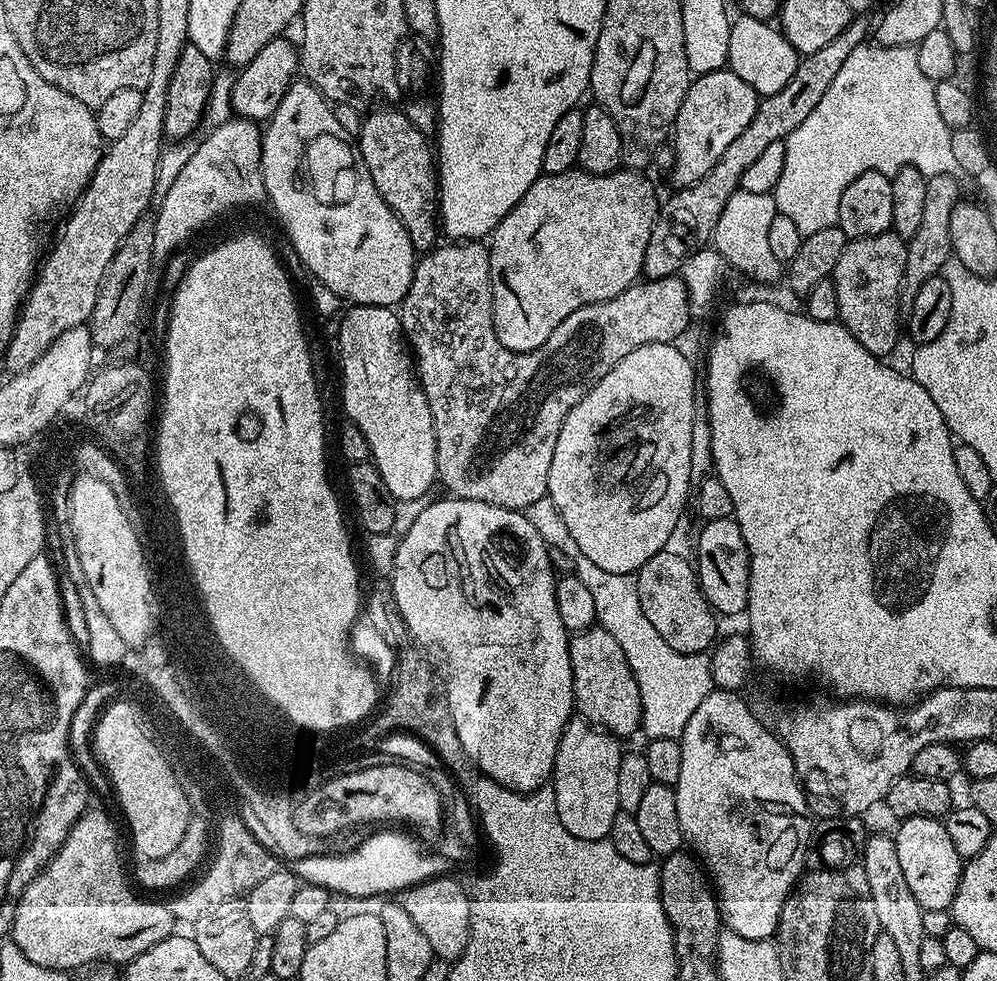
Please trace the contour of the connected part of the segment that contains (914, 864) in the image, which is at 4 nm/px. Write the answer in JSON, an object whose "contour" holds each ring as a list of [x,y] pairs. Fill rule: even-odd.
{"contour":[[[915,816],[909,820],[900,820],[900,829],[894,832],[898,846],[898,863],[902,865],[902,875],[914,893],[918,906],[925,913],[951,909],[954,894],[958,894],[958,882],[962,871],[962,861],[950,834],[946,834],[944,820],[935,816]]]}

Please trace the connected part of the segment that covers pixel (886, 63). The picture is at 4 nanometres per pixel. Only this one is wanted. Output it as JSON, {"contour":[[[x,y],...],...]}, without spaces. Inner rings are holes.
{"contour":[[[865,42],[846,58],[842,70],[838,70],[830,90],[822,94],[822,102],[810,110],[806,122],[798,126],[784,141],[786,146],[786,167],[774,193],[776,211],[786,214],[806,237],[817,230],[837,227],[838,202],[842,202],[842,190],[858,178],[858,174],[881,172],[889,178],[903,167],[916,167],[923,176],[960,172],[957,160],[950,146],[953,129],[942,122],[938,105],[934,102],[935,83],[922,74],[918,66],[915,47],[886,48],[877,42]]]}

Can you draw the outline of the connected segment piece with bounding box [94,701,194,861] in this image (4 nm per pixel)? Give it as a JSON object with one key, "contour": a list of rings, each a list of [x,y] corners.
{"contour":[[[119,701],[119,705],[120,708],[116,708],[109,703],[95,721],[96,756],[100,759],[101,766],[108,771],[109,778],[112,779],[116,800],[124,811],[124,820],[128,823],[129,830],[132,831],[132,844],[140,855],[139,859],[146,861],[166,858],[166,854],[170,854],[170,850],[178,846],[182,834],[186,834],[188,819],[194,815],[194,808],[190,803],[190,796],[184,793],[185,785],[181,782],[170,782],[168,772],[162,770],[160,756],[152,753],[150,746],[146,746],[144,736],[136,729],[134,706],[124,708],[123,701]]]}

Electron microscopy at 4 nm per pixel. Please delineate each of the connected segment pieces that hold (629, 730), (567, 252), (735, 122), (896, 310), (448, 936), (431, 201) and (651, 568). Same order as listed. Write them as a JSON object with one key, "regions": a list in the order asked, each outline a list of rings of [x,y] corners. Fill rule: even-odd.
{"regions":[[[[599,626],[577,632],[569,639],[570,670],[574,678],[575,711],[597,728],[611,732],[617,738],[632,736],[641,731],[642,694],[638,682],[622,654],[622,646]]],[[[573,170],[562,174],[541,174],[536,179],[534,186],[522,194],[518,206],[502,218],[502,222],[493,230],[490,243],[487,245],[488,265],[490,266],[490,278],[492,279],[492,321],[494,322],[494,334],[498,334],[498,342],[506,346],[506,350],[511,352],[533,352],[538,350],[574,314],[574,310],[582,310],[582,306],[597,304],[603,300],[614,298],[622,294],[630,285],[637,283],[641,279],[644,270],[644,259],[646,258],[646,245],[650,242],[650,234],[654,230],[656,221],[660,219],[662,207],[661,197],[656,197],[656,188],[647,180],[645,173],[640,170],[617,170],[599,176],[590,174],[583,170]]],[[[727,67],[705,76],[696,76],[689,83],[670,137],[670,148],[673,148],[672,180],[677,189],[689,188],[716,165],[726,146],[730,146],[730,142],[734,142],[734,138],[750,126],[760,101],[761,97],[750,84]]],[[[892,230],[870,238],[848,240],[830,277],[834,290],[838,290],[839,323],[850,330],[850,334],[870,350],[870,354],[881,358],[888,358],[900,336],[902,340],[900,288],[907,253],[906,240]]],[[[445,874],[436,877],[434,880],[427,880],[425,884],[413,884],[410,888],[405,888],[399,893],[398,902],[402,906],[402,910],[406,910],[406,914],[410,914],[410,918],[414,922],[414,926],[418,926],[418,930],[422,930],[422,934],[426,934],[426,942],[430,942],[430,950],[433,957],[437,960],[447,960],[455,962],[466,950],[466,942],[470,934],[470,896],[456,880],[451,880],[451,875]]],[[[380,108],[363,117],[358,133],[358,151],[378,194],[406,226],[410,242],[418,250],[437,247],[438,236],[438,177],[434,152],[425,133],[418,131],[403,111]]],[[[672,551],[654,554],[654,558],[647,560],[640,571],[635,573],[642,614],[646,614],[646,619],[653,624],[654,630],[658,630],[659,636],[673,650],[678,650],[678,654],[707,653],[718,640],[717,613],[713,612],[702,594],[693,561]]]]}

